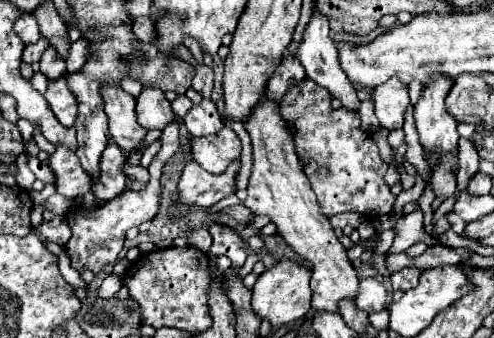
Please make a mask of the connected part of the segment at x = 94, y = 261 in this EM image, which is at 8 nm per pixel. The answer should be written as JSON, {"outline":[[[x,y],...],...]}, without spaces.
{"outline":[[[176,120],[169,123],[160,137],[162,143],[160,151],[154,157],[148,172],[150,174],[150,182],[146,184],[146,188],[142,190],[126,190],[122,192],[118,198],[96,206],[92,210],[86,210],[82,206],[74,206],[68,210],[66,214],[66,222],[72,230],[72,238],[66,242],[64,250],[72,260],[72,266],[82,272],[82,270],[90,270],[94,274],[102,272],[104,266],[112,264],[118,260],[118,254],[124,248],[124,240],[126,240],[126,230],[132,226],[140,226],[142,222],[154,218],[158,214],[160,208],[160,196],[162,196],[162,184],[160,183],[162,168],[166,162],[178,151],[180,147],[179,124]]]}

